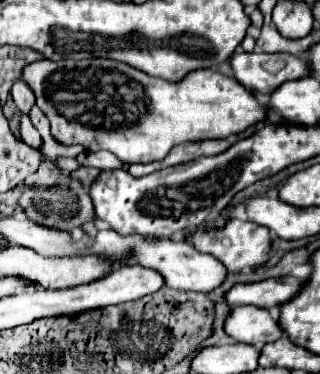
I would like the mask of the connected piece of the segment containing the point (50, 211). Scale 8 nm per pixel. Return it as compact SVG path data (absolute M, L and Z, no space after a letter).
M35 105L31 109L31 121L35 125L35 129L39 131L43 143L39 147L41 151L41 167L37 169L37 179L33 185L27 185L23 189L23 195L21 199L17 201L19 205L25 205L25 213L27 217L31 217L33 221L37 223L45 223L49 227L55 227L55 229L61 229L61 231L67 231L67 233L73 233L75 229L81 229L87 221L95 221L95 213L93 213L93 203L91 203L91 197L89 197L89 191L83 187L83 183L71 175L65 175L59 165L57 165L57 159L61 157L77 157L79 153L83 153L85 149L81 145L71 145L71 147L65 147L65 145L59 145L51 133L49 133L49 119L45 117L45 113L41 113L41 109Z

